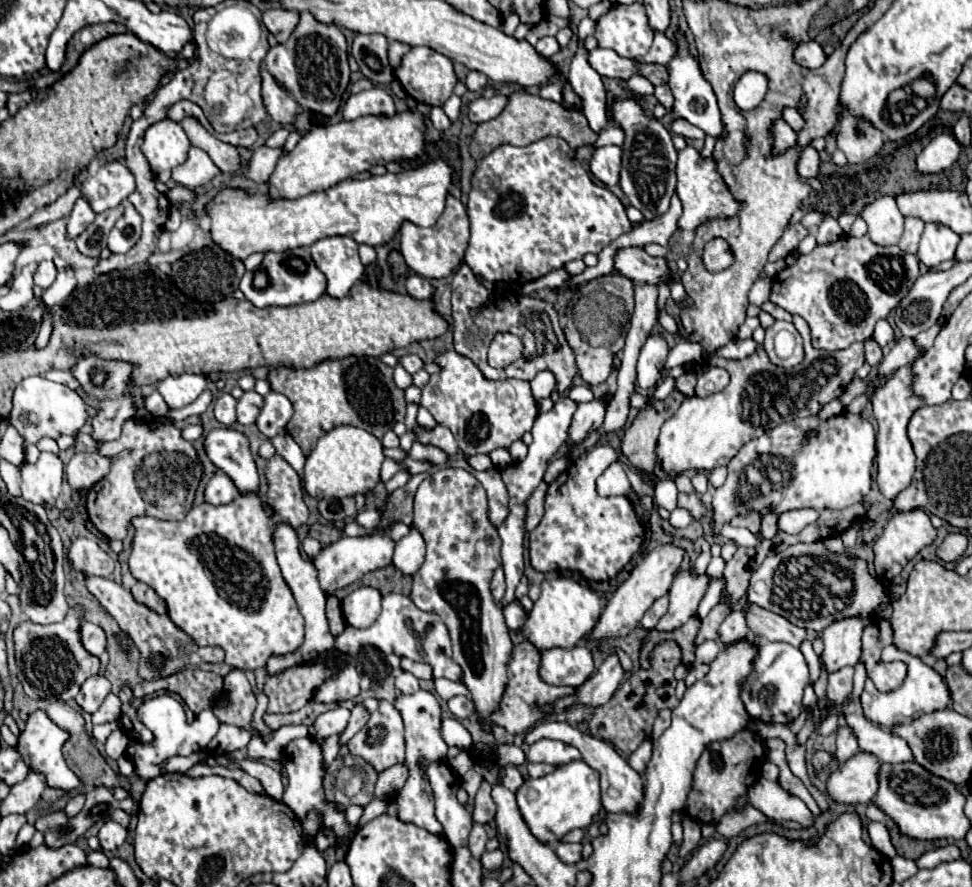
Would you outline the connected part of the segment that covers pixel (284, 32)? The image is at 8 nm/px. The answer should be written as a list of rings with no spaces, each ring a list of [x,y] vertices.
[[[271,8],[263,12],[263,24],[277,38],[277,42],[285,42],[291,36],[297,22],[299,22],[297,12],[289,12],[283,8]]]

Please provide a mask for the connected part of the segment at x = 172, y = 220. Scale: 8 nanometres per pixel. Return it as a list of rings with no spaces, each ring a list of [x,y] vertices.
[[[171,207],[168,219],[163,226],[164,230],[176,231],[182,222],[182,216],[178,209]]]

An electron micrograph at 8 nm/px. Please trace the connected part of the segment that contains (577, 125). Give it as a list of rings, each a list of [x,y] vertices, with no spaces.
[[[517,90],[507,96],[507,106],[503,108],[503,112],[497,118],[477,126],[477,130],[471,138],[471,144],[469,144],[469,152],[475,160],[481,160],[501,144],[527,146],[535,140],[545,138],[545,136],[559,136],[573,148],[579,148],[583,144],[593,144],[597,140],[597,132],[593,132],[589,128],[583,112],[569,110],[569,108],[565,108],[557,102],[549,102],[537,94],[533,96],[527,90]]]

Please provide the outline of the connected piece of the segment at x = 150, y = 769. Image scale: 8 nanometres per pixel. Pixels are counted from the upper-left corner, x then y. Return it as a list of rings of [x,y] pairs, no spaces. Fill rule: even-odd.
[[[157,696],[151,700],[145,700],[143,706],[137,710],[139,716],[143,716],[145,726],[155,734],[153,744],[133,742],[127,748],[127,756],[133,760],[135,770],[141,778],[155,778],[161,774],[161,762],[169,756],[189,756],[191,752],[201,752],[207,748],[207,744],[215,738],[221,722],[213,714],[213,710],[203,710],[195,716],[195,724],[187,724],[183,706],[171,698],[171,696]]]

